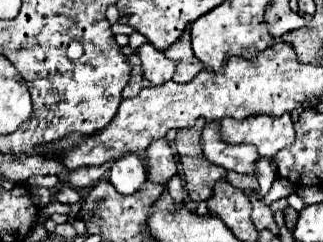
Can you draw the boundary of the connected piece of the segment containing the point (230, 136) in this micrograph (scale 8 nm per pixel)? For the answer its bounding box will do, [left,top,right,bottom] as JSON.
[221,113,295,157]

